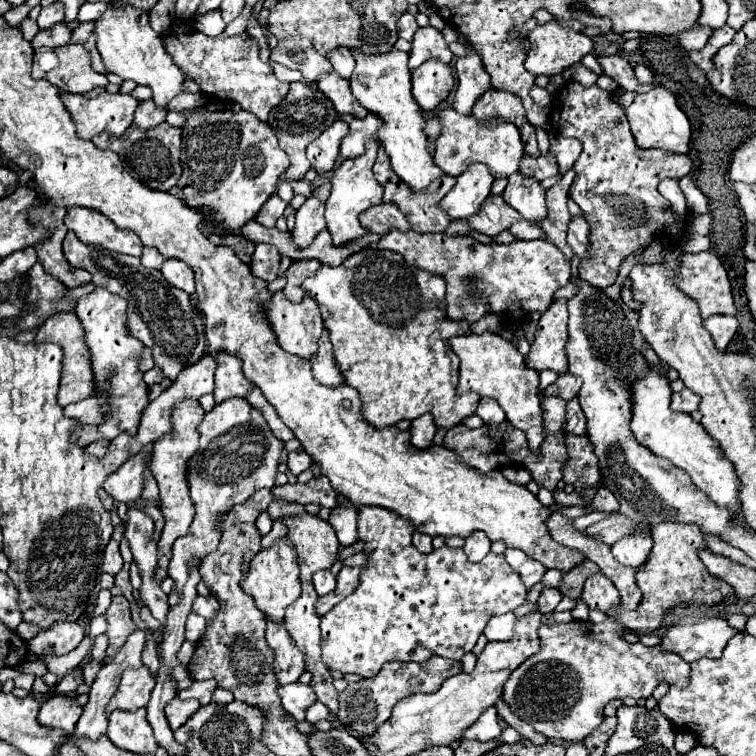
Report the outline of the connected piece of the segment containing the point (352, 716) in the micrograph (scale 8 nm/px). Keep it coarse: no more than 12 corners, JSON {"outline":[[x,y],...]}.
{"outline":[[453,659],[387,663],[349,683],[339,715],[357,735],[373,731],[415,693],[433,693],[461,671]]}

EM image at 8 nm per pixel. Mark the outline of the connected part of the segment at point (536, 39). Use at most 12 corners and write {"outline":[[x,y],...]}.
{"outline":[[559,19],[529,33],[533,75],[557,75],[591,53],[593,41]]}

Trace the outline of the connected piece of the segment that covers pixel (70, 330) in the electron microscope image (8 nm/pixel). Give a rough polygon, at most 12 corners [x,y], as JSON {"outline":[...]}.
{"outline":[[75,311],[51,315],[35,341],[65,351],[57,401],[91,397],[97,387]]}

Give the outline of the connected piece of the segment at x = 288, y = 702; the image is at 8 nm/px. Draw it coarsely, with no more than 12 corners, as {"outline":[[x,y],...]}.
{"outline":[[305,683],[279,687],[281,707],[297,721],[315,701]]}

